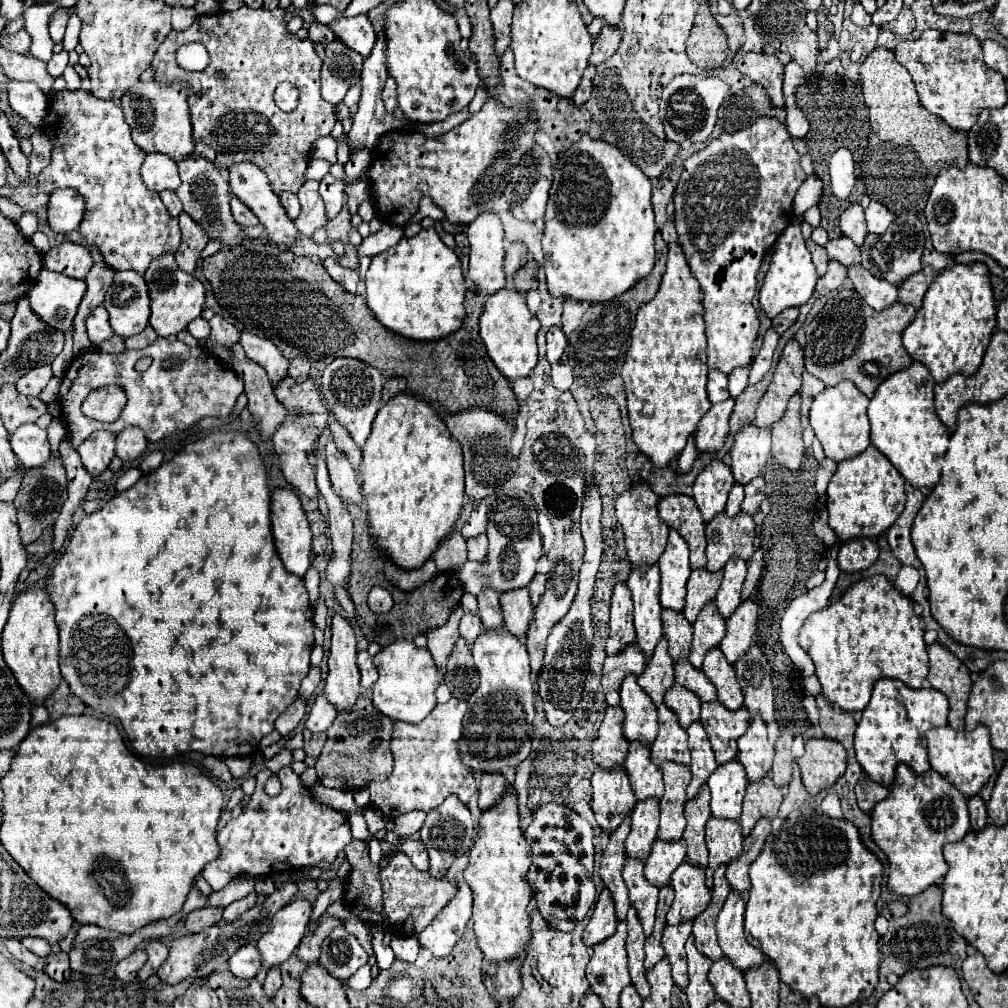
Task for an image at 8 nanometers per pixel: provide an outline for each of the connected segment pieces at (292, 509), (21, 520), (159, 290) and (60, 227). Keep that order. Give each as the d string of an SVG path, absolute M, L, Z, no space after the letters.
M278 489L272 493L272 533L274 533L274 543L284 567L294 575L304 577L312 565L312 533L310 533L302 503L298 495L290 489L282 489L282 491Z
M46 461L40 469L30 469L22 481L22 487L14 499L16 505L16 515L18 515L18 525L20 525L20 541L22 545L32 545L40 535L54 525L58 511L62 509L66 501L66 473L62 467L62 461Z
M164 255L156 261L152 261L152 265L144 273L144 279L150 289L148 291L150 293L150 309L152 309L150 327L160 337L168 337L168 335L176 335L176 333L184 331L188 327L188 323L194 321L196 317L200 317L200 313L204 311L202 281L198 281L194 275L178 269L178 265L174 263L174 255Z
M56 189L48 201L48 225L54 233L76 231L84 215L84 197L76 189Z

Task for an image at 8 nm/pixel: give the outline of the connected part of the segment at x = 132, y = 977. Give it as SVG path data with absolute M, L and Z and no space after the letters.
M138 949L138 951L134 951L130 957L118 961L114 973L116 973L116 977L118 977L120 981L132 983L132 981L136 981L136 973L140 971L140 967L142 967L144 963L146 963L146 951Z

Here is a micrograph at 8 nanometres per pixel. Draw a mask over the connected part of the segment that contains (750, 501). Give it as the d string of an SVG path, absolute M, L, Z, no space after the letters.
M756 477L756 479L750 481L748 485L744 485L744 493L746 493L746 497L744 497L740 509L742 509L744 513L754 515L754 513L758 511L760 503L762 503L762 499L766 497L766 483L764 483L764 479L762 479L762 477Z

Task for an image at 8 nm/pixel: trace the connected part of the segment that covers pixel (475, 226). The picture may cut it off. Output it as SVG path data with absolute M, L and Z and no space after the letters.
M484 213L476 221L472 221L466 227L466 235L470 241L470 269L468 269L468 281L470 287L474 287L476 295L480 299L496 293L506 285L506 275L502 271L502 259L504 259L504 231L502 223L494 213Z

